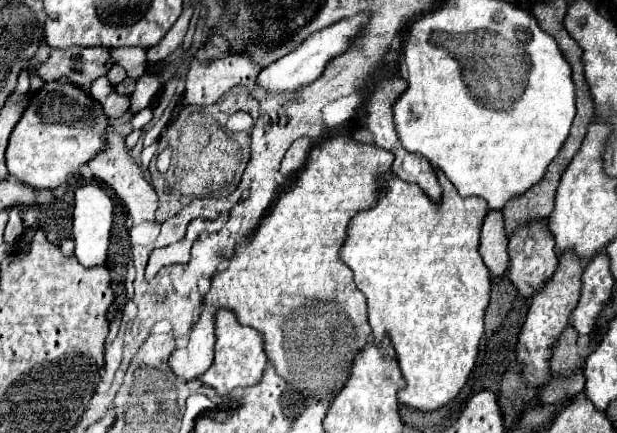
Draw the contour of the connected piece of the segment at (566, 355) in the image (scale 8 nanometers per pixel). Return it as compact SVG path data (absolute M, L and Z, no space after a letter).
M569 325L553 347L551 371L557 375L563 375L563 377L571 377L573 373L577 373L581 369L583 359L585 359L585 355L579 353L579 347L577 347L577 333Z

